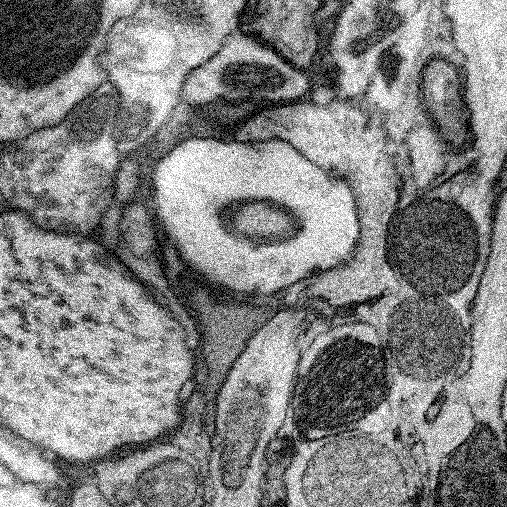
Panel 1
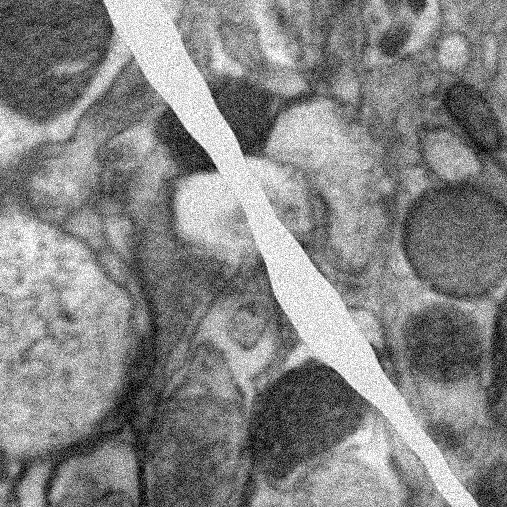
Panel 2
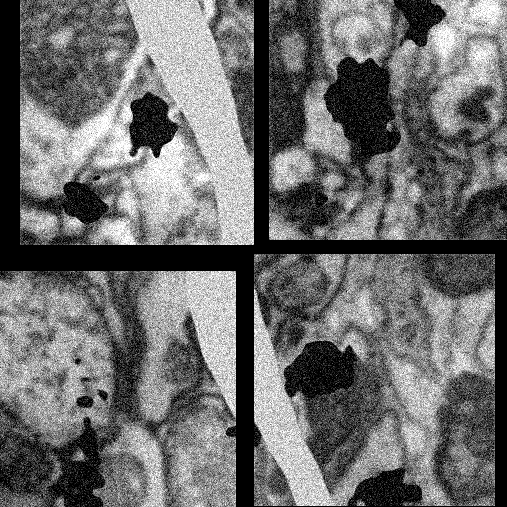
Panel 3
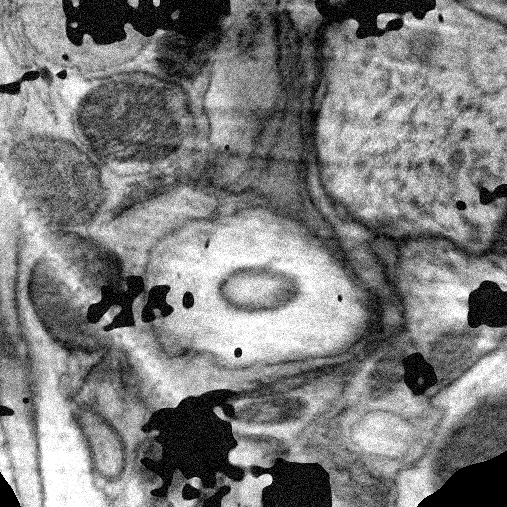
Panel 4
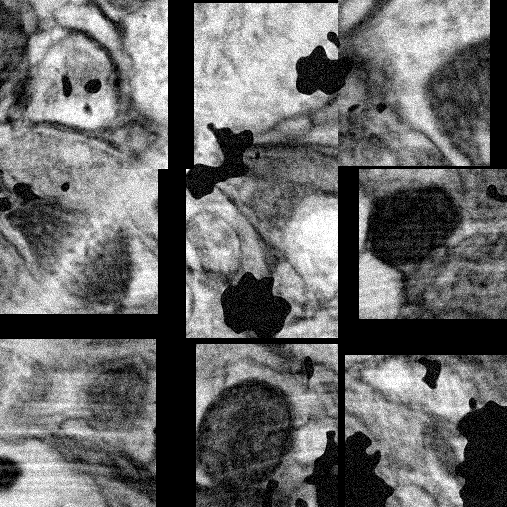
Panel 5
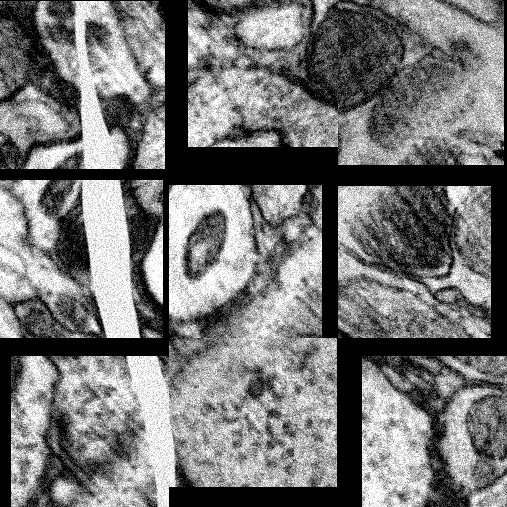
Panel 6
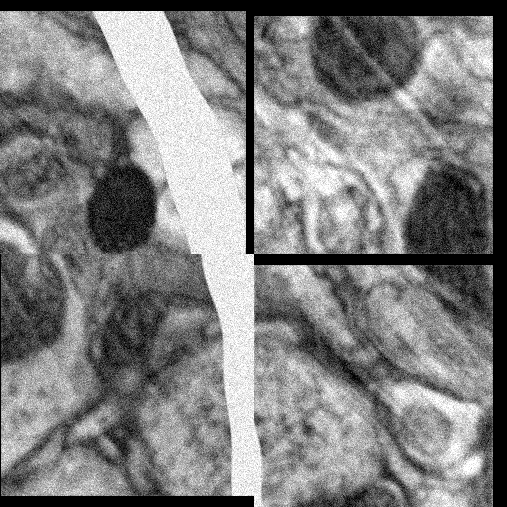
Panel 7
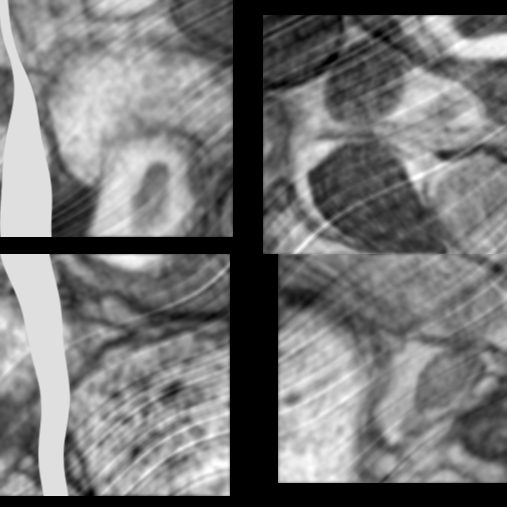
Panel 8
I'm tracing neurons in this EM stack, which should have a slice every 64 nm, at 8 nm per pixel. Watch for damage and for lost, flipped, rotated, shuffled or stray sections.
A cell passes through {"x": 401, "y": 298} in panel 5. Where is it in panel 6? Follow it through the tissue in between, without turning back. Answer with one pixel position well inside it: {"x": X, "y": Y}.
{"x": 321, "y": 142}

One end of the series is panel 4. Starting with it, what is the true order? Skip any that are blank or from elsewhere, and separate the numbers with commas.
4, 1, 6, 8, 2, 5, 7, 3

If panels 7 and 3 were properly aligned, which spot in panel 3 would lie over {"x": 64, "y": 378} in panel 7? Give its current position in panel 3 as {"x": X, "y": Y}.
{"x": 49, "y": 168}

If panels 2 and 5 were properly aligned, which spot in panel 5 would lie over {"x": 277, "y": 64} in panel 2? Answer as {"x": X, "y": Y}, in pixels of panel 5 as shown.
{"x": 439, "y": 273}

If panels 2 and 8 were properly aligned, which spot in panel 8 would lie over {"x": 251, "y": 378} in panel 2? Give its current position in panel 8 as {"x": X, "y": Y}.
{"x": 324, "y": 241}

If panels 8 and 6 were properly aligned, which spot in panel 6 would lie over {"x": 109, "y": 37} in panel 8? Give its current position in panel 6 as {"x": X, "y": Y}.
{"x": 251, "y": 65}

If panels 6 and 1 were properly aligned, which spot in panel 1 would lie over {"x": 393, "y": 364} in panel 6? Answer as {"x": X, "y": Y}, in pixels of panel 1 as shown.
{"x": 189, "y": 395}

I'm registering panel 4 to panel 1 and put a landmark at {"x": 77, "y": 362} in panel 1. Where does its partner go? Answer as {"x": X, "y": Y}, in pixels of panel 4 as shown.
{"x": 412, "y": 94}

